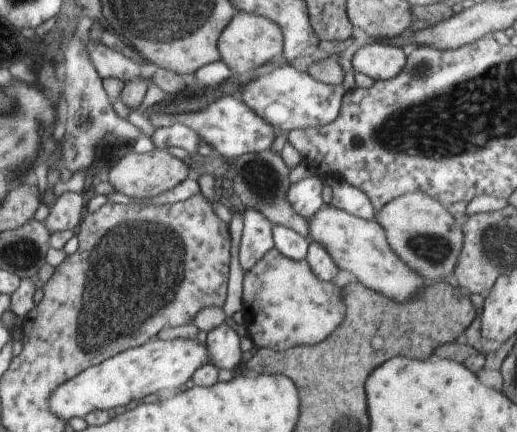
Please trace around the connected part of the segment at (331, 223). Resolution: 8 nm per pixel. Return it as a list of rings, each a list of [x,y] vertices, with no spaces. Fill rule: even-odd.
[[[326,205],[320,208],[308,221],[308,240],[320,242],[332,256],[339,269],[350,271],[362,287],[379,291],[380,294],[404,304],[414,298],[416,310],[427,308],[423,304],[424,278],[398,257],[389,246],[385,229],[376,219],[365,220]],[[416,296],[416,297],[415,297]]]

